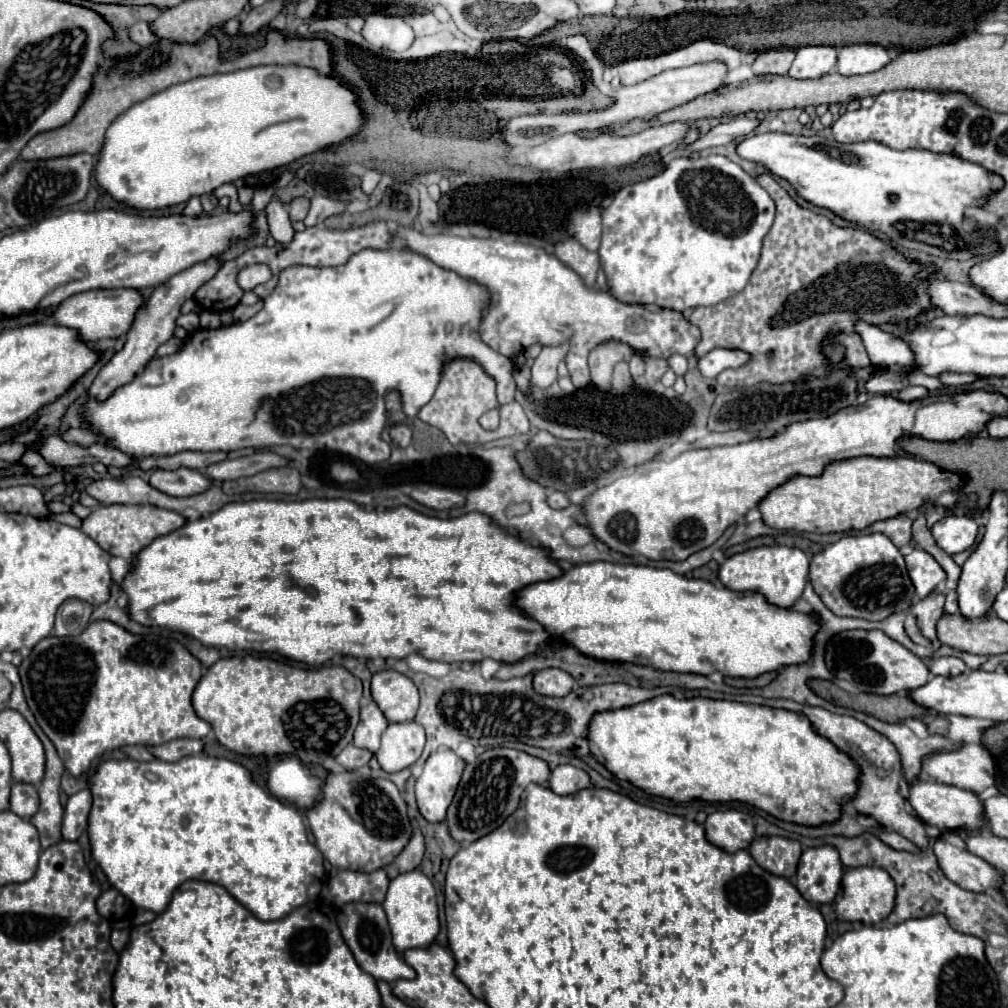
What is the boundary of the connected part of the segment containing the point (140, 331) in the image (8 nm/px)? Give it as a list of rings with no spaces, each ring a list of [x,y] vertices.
[[[211,258],[207,262],[195,264],[179,274],[175,274],[173,278],[169,278],[165,284],[161,284],[159,288],[155,288],[155,292],[151,294],[151,298],[147,298],[145,306],[137,312],[135,324],[131,326],[131,330],[127,332],[127,342],[123,346],[123,350],[119,350],[109,364],[105,364],[97,378],[93,380],[91,388],[89,388],[89,398],[103,402],[107,400],[119,386],[129,384],[135,376],[139,376],[139,372],[143,372],[143,368],[147,366],[147,362],[155,356],[157,348],[161,344],[165,344],[169,338],[173,338],[173,330],[175,330],[175,320],[181,314],[181,306],[187,298],[193,298],[193,294],[197,292],[199,286],[203,286],[207,280],[211,280],[211,276],[215,276],[215,272],[219,270],[219,260]]]

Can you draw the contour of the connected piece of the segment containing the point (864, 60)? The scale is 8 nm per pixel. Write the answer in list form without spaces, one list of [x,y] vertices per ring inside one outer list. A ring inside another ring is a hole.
[[[853,44],[853,46],[841,46],[839,48],[839,60],[837,60],[837,72],[843,76],[857,76],[857,74],[869,74],[885,68],[891,64],[889,50],[877,44]]]

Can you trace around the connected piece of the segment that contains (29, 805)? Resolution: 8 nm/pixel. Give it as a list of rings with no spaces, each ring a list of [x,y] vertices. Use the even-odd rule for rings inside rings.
[[[13,782],[9,810],[21,818],[31,818],[37,812],[37,808],[39,808],[39,796],[35,792],[35,786],[23,784],[23,782]]]

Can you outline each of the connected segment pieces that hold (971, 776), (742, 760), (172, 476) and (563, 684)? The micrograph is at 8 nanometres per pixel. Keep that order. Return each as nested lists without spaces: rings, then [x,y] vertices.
[[[963,744],[955,752],[937,752],[935,756],[927,756],[927,760],[923,760],[917,780],[951,784],[951,786],[979,794],[985,788],[995,786],[995,764],[993,764],[993,758],[987,752],[987,748],[983,748],[981,744]]]
[[[663,694],[663,696],[657,696],[655,700],[647,700],[643,704],[637,704],[635,708],[621,708],[619,712],[601,712],[599,716],[595,716],[595,720],[591,720],[587,740],[589,740],[589,748],[591,748],[593,756],[597,756],[603,766],[607,766],[617,778],[629,780],[631,784],[635,784],[637,788],[641,788],[649,794],[669,798],[675,802],[689,802],[689,800],[745,802],[745,804],[751,804],[751,806],[775,816],[777,820],[793,822],[793,824],[801,824],[801,826],[821,826],[821,824],[837,822],[841,818],[843,804],[847,804],[849,800],[855,798],[855,794],[859,790],[859,778],[861,778],[859,764],[855,764],[855,760],[851,756],[847,756],[845,752],[835,748],[835,744],[831,744],[831,740],[827,740],[825,736],[819,736],[811,728],[811,722],[807,720],[807,716],[797,714],[797,712],[789,712],[789,710],[775,710],[775,708],[767,708],[767,706],[741,704],[741,702],[731,702],[731,700],[707,700],[707,698],[675,700],[673,696]]]
[[[155,468],[151,472],[149,484],[169,496],[183,496],[183,498],[201,494],[201,492],[209,490],[209,486],[211,486],[207,476],[203,476],[199,470],[191,470],[191,468],[179,468],[173,472]]]
[[[547,668],[547,670],[539,670],[533,676],[533,688],[537,694],[543,696],[555,696],[555,698],[563,698],[573,690],[573,678],[557,668]]]

